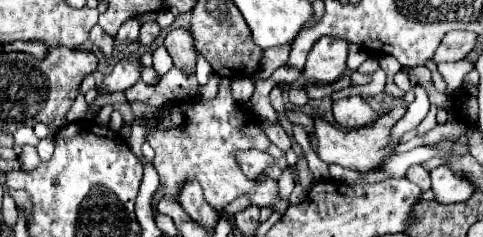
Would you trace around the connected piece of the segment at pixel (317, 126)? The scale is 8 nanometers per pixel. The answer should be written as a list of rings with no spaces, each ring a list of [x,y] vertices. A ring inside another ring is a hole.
[[[396,106],[392,112],[380,116],[372,124],[360,126],[360,128],[354,128],[354,130],[342,130],[342,128],[330,124],[324,118],[314,118],[314,136],[318,140],[316,154],[326,164],[340,164],[340,166],[356,170],[356,172],[370,172],[370,170],[374,170],[382,164],[382,160],[386,156],[384,148],[386,148],[388,138],[390,138],[390,128],[394,126],[394,122],[398,118],[402,118],[402,114],[404,114],[402,106]]]

